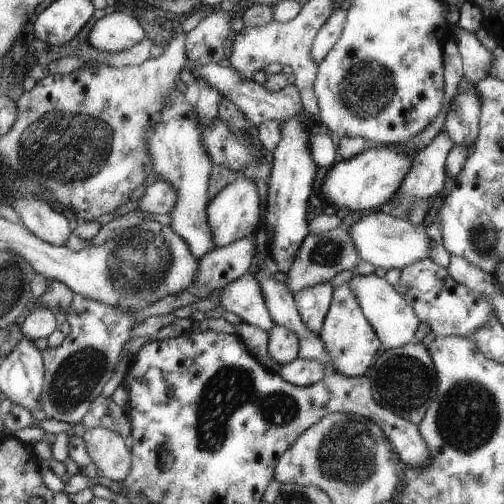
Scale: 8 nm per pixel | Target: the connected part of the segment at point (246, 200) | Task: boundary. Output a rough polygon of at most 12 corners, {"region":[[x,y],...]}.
{"region":[[232,177],[206,205],[215,247],[259,222],[253,180]]}

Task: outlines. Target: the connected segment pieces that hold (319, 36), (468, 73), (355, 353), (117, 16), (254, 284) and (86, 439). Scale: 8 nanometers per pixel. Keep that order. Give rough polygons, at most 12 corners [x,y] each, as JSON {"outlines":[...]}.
{"outlines":[[[337,6],[315,34],[311,60],[318,65],[341,34],[346,11]],[[457,22],[451,38],[473,84],[487,75],[493,57],[472,32]],[[347,283],[332,290],[319,338],[346,377],[374,362],[379,338]],[[135,17],[98,18],[86,49],[116,53],[145,37]],[[255,274],[220,290],[220,310],[266,333],[275,325]],[[96,426],[82,439],[101,476],[122,481],[131,457],[120,434]]]}

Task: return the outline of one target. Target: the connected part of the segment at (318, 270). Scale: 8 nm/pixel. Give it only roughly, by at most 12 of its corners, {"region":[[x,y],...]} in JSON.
{"region":[[348,231],[307,234],[285,274],[297,292],[360,261]]}

